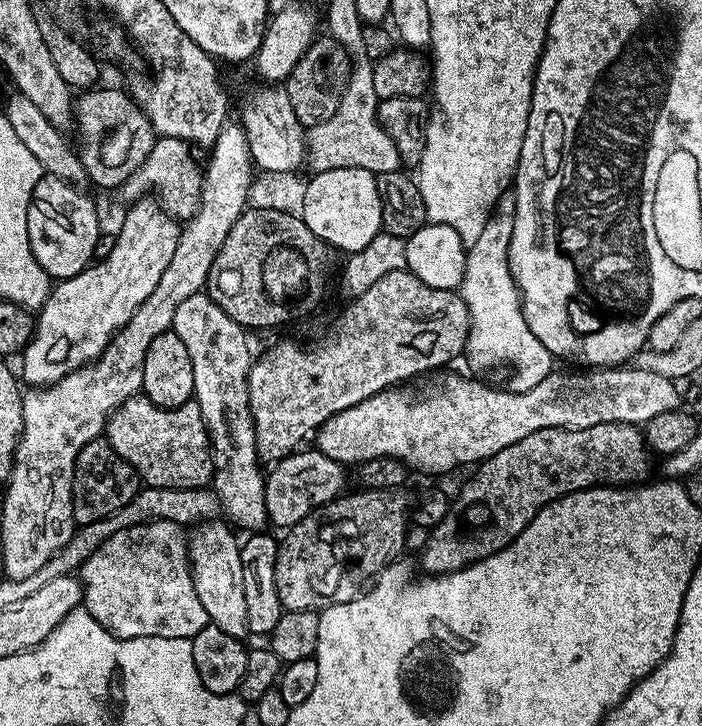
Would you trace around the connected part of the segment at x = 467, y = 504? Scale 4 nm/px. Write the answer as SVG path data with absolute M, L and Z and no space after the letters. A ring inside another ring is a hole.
M603 424L590 426L586 430L569 428L547 428L538 430L506 450L498 450L489 460L479 461L476 473L465 482L451 501L448 517L431 529L428 541L424 544L424 553L420 564L428 574L456 572L469 564L490 558L495 552L501 552L510 542L526 530L541 508L552 500L560 500L572 492L597 486L636 486L649 479L648 471L652 468L653 453L644 441L644 433L635 424Z

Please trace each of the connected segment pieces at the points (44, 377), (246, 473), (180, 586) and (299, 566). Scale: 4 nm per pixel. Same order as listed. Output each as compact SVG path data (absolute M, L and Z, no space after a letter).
M141 198L129 208L132 209L125 214L124 221L120 224L120 233L117 234L112 249L105 254L104 261L83 268L74 278L59 281L49 292L48 301L38 310L32 339L22 349L24 361L18 367L25 385L56 384L71 372L93 364L104 353L113 336L124 329L130 318L134 318L138 306L142 306L142 302L146 302L146 298L154 294L154 286L162 282L162 274L166 274L166 268L174 258L174 250L178 250L180 245L181 225L152 198Z
M201 290L195 292L178 310L174 312L171 331L182 338L186 350L190 350L190 362L194 366L194 403L200 407L204 425L208 431L208 443L212 449L212 483L216 499L222 512L229 516L237 529L245 528L245 533L251 534L269 527L270 521L266 502L264 501L265 473L262 471L260 456L256 453L256 427L248 401L248 372L254 363L254 355L248 349L249 333L222 306L218 306L207 294Z
M149 520L147 524L118 530L84 560L78 579L84 586L84 611L122 640L191 640L210 623L206 606L202 606L198 590L194 590L185 529L174 522Z
M365 488L355 491L349 491L313 510L306 518L302 518L302 522L287 529L285 536L288 537L279 541L276 585L280 607L284 612L314 612L329 608L331 604L350 602L361 595L365 587L363 584L368 579L371 581L399 557L396 555L403 550L404 539L408 536L408 520L410 524L407 494L404 490L395 488Z

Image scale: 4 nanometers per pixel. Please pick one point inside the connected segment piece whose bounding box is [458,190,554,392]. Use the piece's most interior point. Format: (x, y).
(498, 334)

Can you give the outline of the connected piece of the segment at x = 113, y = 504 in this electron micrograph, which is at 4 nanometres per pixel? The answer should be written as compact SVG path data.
M101 438L86 442L74 462L74 478L72 479L72 517L77 525L107 520L122 506L133 500L142 487L142 481L137 476L134 466L122 458L108 444L107 439Z

